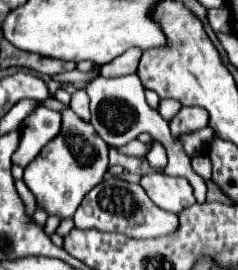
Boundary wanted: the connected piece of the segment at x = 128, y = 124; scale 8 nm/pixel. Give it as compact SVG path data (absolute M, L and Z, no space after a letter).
M128 74L128 76L120 76L120 78L92 80L86 86L86 92L90 96L90 112L92 112L90 124L96 128L98 136L108 146L122 148L124 144L134 140L138 134L148 132L168 152L168 168L164 168L164 174L168 174L168 176L184 176L192 184L196 200L198 202L206 200L206 184L204 184L204 180L198 174L194 174L194 170L190 168L190 156L184 152L180 140L174 140L174 136L170 136L168 122L158 114L158 110L150 108L148 102L144 100L144 88L142 88L142 82L138 80L136 74Z

